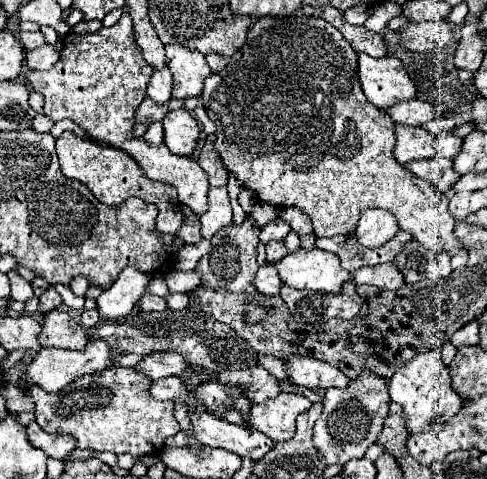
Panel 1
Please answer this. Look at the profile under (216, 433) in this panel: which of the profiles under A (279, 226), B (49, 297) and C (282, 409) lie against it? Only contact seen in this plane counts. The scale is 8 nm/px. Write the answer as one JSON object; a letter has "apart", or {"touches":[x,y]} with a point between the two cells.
{"A":"apart","B":"apart","C":{"touches":[264,434]}}

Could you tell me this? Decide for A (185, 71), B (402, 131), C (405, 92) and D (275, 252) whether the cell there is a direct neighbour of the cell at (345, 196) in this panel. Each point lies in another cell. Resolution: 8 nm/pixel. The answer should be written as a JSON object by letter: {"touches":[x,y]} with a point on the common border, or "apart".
{"A":{"touches":[203,84]},"B":{"touches":[393,148]},"C":{"touches":[363,91]},"D":"apart"}

